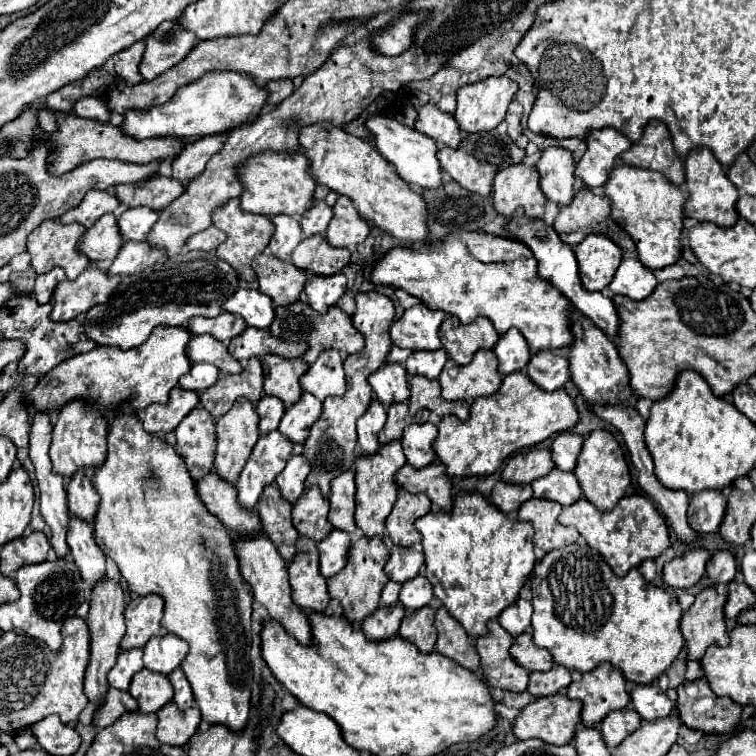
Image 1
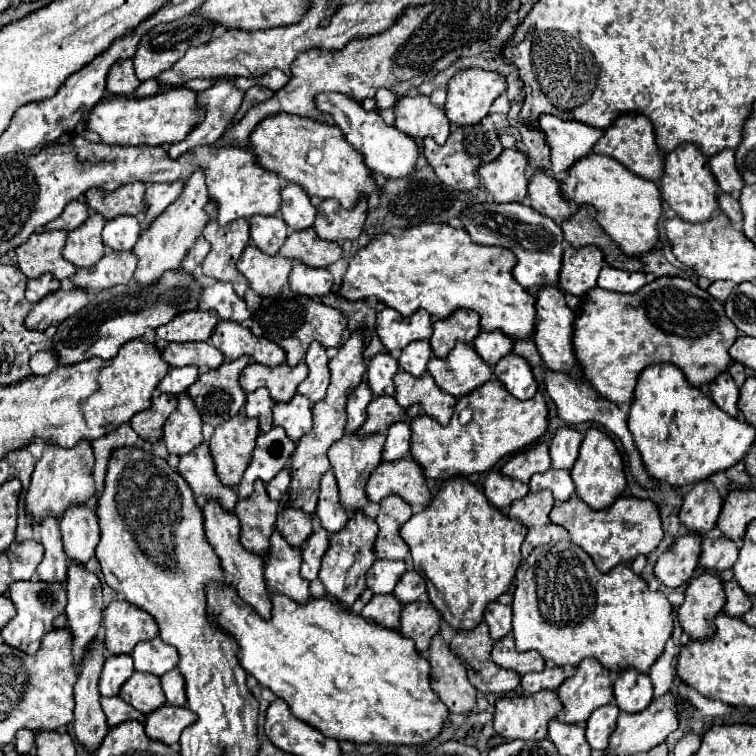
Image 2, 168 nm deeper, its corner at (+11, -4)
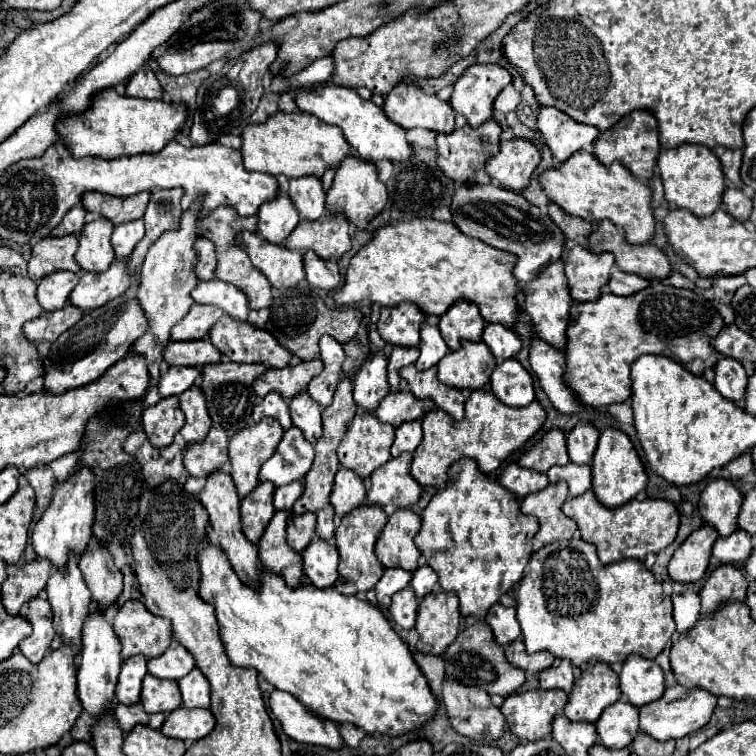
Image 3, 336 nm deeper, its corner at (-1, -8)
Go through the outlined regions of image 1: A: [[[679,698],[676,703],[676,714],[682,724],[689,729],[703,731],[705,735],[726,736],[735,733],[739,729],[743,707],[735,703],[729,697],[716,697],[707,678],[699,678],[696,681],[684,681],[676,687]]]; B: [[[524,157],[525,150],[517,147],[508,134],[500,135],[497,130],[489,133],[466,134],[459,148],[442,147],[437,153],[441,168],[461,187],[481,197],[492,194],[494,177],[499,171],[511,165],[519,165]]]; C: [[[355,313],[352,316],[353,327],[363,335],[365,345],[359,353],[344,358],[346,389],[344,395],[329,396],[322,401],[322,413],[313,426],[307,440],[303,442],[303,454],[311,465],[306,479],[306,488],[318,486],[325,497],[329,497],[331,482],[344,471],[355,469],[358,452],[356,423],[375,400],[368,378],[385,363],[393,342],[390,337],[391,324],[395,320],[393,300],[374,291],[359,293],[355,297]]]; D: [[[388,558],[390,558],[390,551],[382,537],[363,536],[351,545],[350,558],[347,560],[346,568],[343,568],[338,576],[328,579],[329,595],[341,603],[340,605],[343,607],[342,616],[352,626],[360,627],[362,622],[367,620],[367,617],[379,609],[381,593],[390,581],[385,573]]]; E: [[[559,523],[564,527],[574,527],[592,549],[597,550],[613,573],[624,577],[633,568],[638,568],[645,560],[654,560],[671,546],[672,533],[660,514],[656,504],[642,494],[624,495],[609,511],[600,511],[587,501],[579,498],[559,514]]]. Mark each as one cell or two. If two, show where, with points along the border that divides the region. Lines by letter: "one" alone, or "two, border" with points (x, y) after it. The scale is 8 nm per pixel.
A: one
B: one
C: one
D: one
E: one

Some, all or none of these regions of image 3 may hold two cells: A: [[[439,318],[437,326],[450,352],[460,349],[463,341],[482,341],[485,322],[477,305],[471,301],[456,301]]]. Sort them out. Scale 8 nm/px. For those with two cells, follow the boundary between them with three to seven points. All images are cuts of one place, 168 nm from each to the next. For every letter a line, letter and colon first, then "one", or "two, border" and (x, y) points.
A: one

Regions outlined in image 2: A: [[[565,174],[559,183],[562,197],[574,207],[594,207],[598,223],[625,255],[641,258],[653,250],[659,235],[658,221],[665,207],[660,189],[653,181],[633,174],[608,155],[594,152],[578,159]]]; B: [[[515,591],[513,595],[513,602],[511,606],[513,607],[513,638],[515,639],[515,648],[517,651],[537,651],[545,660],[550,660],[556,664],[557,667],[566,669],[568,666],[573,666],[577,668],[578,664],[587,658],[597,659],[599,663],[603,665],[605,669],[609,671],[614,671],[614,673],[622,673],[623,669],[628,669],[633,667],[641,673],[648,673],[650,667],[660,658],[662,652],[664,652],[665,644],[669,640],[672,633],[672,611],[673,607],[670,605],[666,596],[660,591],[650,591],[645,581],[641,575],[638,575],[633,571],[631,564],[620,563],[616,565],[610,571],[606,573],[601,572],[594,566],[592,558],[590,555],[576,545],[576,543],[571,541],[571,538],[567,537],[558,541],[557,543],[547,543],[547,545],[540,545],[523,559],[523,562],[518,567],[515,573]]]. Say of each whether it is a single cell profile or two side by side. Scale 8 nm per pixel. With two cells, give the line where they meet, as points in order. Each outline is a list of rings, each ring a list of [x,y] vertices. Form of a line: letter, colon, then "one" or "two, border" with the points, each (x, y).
A: one
B: one

